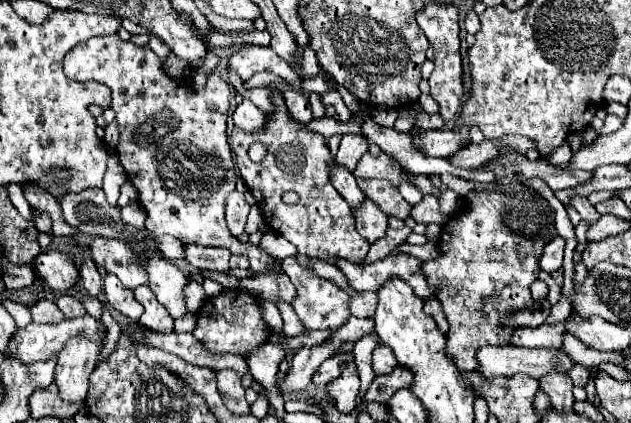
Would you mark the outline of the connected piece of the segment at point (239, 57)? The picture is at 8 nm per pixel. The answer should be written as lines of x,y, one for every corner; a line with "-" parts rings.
249,45
239,49
237,53
233,53
229,57
229,63
225,65
225,71
235,71
239,75
241,81
249,79
251,75
259,73
259,71
273,71
279,77
283,77
285,81
289,81
295,90
300,91
301,79
289,67
287,61
279,59
269,47
259,47
259,45

